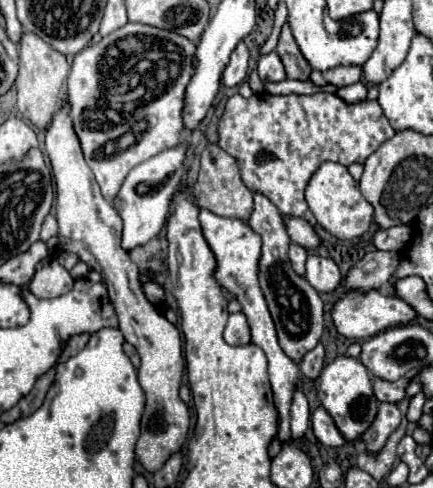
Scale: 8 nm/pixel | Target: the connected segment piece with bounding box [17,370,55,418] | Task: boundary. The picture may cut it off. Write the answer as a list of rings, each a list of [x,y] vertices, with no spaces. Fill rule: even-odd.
[[[49,370],[47,374],[43,374],[43,376],[37,380],[35,388],[33,388],[27,396],[21,398],[21,402],[17,404],[17,410],[21,412],[21,418],[31,416],[31,414],[43,404],[45,394],[47,394],[47,390],[49,390],[49,386],[51,386],[51,382],[53,382],[53,376],[55,376],[53,370]]]

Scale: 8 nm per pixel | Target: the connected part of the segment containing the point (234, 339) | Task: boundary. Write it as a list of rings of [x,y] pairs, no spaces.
[[[243,312],[231,314],[225,326],[225,342],[231,346],[237,346],[237,344],[249,344],[249,340],[251,336],[249,336],[249,324],[245,314]]]

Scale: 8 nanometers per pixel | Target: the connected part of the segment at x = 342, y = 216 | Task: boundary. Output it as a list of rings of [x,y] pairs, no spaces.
[[[323,162],[315,174],[311,176],[307,190],[305,190],[305,200],[317,218],[319,226],[323,226],[329,234],[349,240],[365,234],[373,222],[373,204],[365,200],[365,196],[359,190],[359,184],[353,180],[353,176],[347,172],[343,164],[337,162]]]

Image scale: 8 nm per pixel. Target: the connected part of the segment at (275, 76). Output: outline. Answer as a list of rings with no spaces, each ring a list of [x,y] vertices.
[[[269,52],[267,56],[259,58],[257,72],[259,72],[263,82],[281,82],[281,80],[287,78],[285,70],[283,70],[283,64],[281,64],[281,60],[275,52]]]

